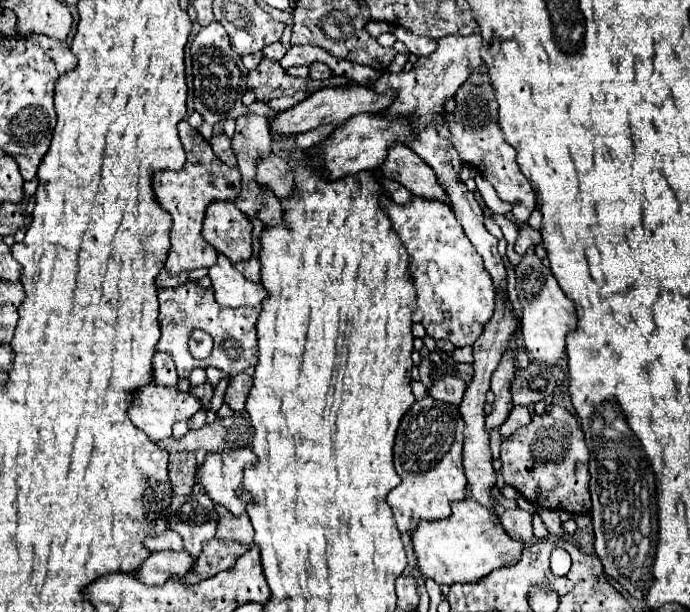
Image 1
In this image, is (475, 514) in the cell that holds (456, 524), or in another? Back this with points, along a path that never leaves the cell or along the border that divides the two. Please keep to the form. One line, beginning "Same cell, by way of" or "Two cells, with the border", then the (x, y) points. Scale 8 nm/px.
Same cell, by way of (465, 522)

